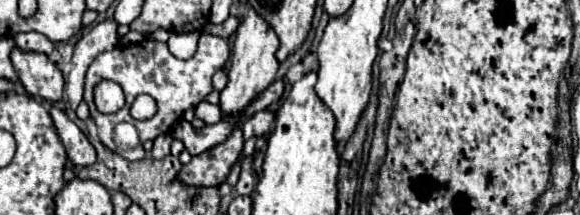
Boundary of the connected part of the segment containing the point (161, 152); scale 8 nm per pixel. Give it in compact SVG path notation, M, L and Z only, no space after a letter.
M159 135L159 137L153 141L153 149L151 149L153 159L163 159L163 157L167 157L167 155L169 155L169 147L171 147L171 141L173 141L171 135Z

